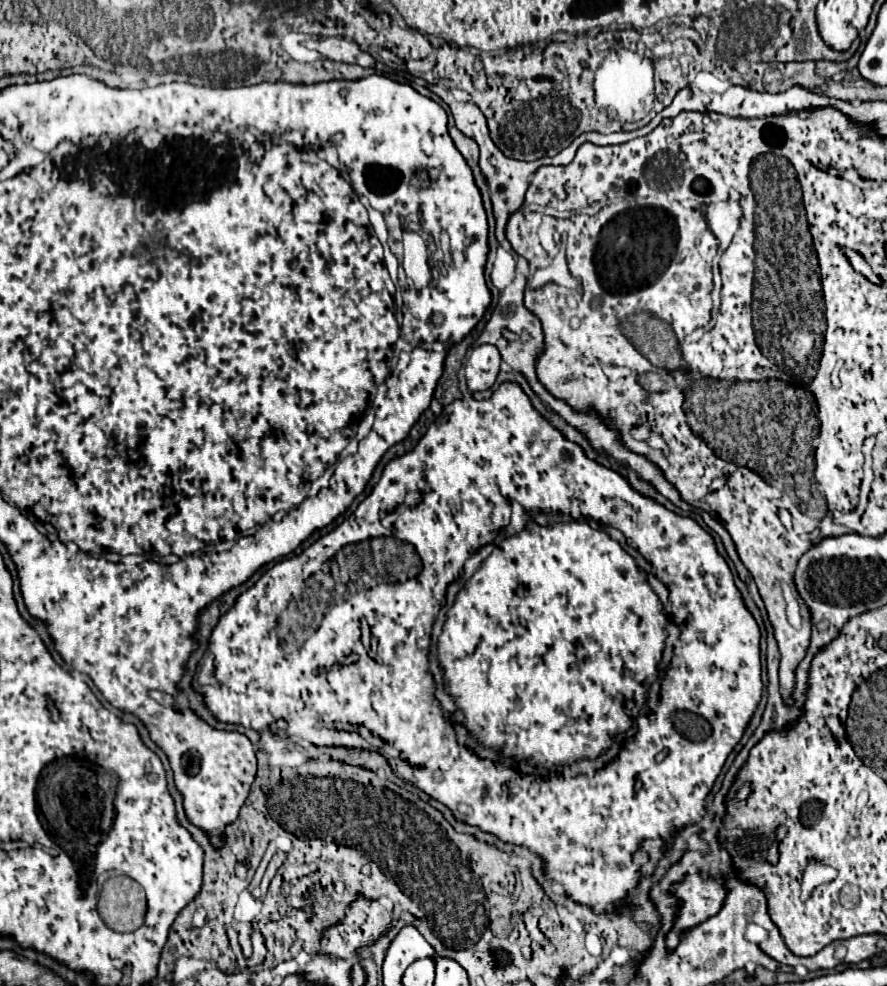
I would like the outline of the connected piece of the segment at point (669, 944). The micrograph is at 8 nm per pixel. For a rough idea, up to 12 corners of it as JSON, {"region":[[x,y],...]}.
{"region":[[687,872],[669,892],[679,902],[667,952],[681,932],[709,920],[725,902],[721,876]]}

